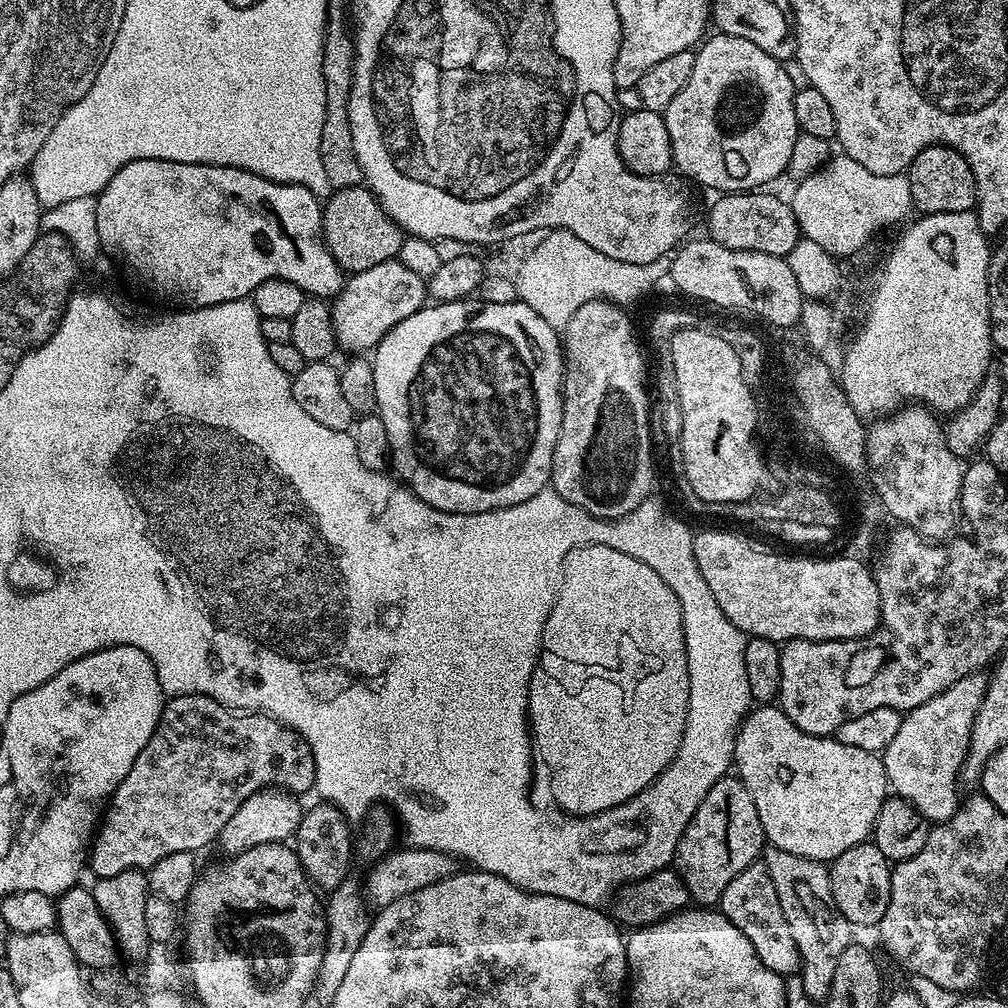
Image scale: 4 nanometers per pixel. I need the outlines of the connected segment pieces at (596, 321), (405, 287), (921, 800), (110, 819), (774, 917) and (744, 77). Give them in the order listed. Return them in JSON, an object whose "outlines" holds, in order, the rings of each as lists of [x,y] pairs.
{"outlines":[[[[591,300],[586,302],[586,306],[578,306],[578,310],[574,310],[574,314],[570,318],[570,322],[562,329],[562,351],[564,353],[564,409],[562,410],[562,426],[558,434],[558,442],[554,446],[554,458],[552,459],[552,479],[550,487],[552,491],[566,502],[570,502],[572,507],[580,508],[589,516],[599,516],[601,521],[614,522],[619,516],[630,514],[630,510],[634,510],[642,501],[649,499],[653,495],[652,492],[652,432],[648,429],[648,396],[644,393],[644,360],[640,357],[640,348],[636,345],[636,336],[632,333],[632,324],[628,321],[628,316],[623,307],[619,304],[614,304],[606,300]]],[[[387,260],[378,262],[378,266],[370,266],[370,270],[351,273],[345,279],[343,288],[336,293],[330,304],[330,315],[332,318],[332,333],[336,336],[336,343],[341,349],[352,352],[348,354],[360,354],[363,348],[375,349],[380,339],[390,331],[398,322],[410,318],[426,304],[426,280],[425,277],[414,274],[414,270],[406,270],[400,260]]],[[[983,671],[958,678],[954,686],[907,713],[894,742],[882,754],[891,791],[910,801],[929,822],[948,820],[957,810],[956,784],[961,783],[960,769],[968,756],[974,718],[987,689],[988,676]]],[[[209,696],[171,697],[164,705],[154,734],[150,734],[150,742],[146,742],[146,746],[142,746],[142,754],[138,754],[138,758],[134,758],[134,766],[130,766],[130,774],[126,774],[126,778],[122,778],[122,782],[114,790],[111,800],[108,801],[102,813],[102,819],[95,829],[94,839],[90,845],[90,868],[92,864],[93,877],[122,874],[131,868],[147,870],[154,866],[154,862],[158,862],[158,858],[166,858],[166,854],[174,854],[175,852],[199,853],[200,848],[206,847],[211,840],[213,843],[219,837],[222,826],[226,826],[226,822],[230,822],[234,810],[238,810],[238,806],[242,806],[242,802],[246,802],[246,798],[250,798],[250,794],[260,792],[269,786],[275,786],[293,794],[311,793],[315,782],[316,767],[310,746],[293,728],[287,728],[285,724],[280,723],[272,716],[264,715],[263,712],[237,714],[233,709],[224,707],[216,700],[211,700]]],[[[757,862],[746,866],[730,886],[722,894],[718,910],[754,946],[758,958],[762,958],[762,966],[770,966],[770,970],[781,974],[799,973],[800,955],[798,946],[794,942],[794,934],[790,934],[790,922],[786,922],[786,914],[782,914],[782,902],[778,902],[778,890],[774,890],[774,882],[762,862]]],[[[710,36],[699,45],[690,82],[682,86],[674,102],[662,113],[666,130],[670,130],[672,163],[675,171],[685,176],[685,181],[693,180],[704,188],[713,188],[716,194],[763,189],[789,171],[795,140],[801,133],[794,118],[797,85],[792,85],[792,76],[784,69],[787,67],[766,54],[762,46],[754,46],[754,42],[737,36]]]]}

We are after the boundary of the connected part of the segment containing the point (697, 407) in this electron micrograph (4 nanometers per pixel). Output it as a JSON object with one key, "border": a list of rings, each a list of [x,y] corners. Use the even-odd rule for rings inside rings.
{"border":[[[680,332],[680,336],[676,336],[676,376],[678,378],[677,398],[682,414],[682,430],[678,441],[680,464],[684,467],[682,474],[686,478],[686,482],[690,482],[691,495],[697,496],[704,506],[710,506],[714,500],[740,500],[740,496],[754,494],[754,486],[760,483],[760,475],[752,468],[752,462],[756,456],[751,456],[748,448],[748,432],[752,432],[752,410],[747,392],[744,392],[744,384],[740,384],[740,371],[736,369],[736,360],[732,360],[732,352],[728,352],[728,348],[724,348],[724,344],[720,344],[720,340],[715,340],[712,336],[704,336],[704,332]]]}

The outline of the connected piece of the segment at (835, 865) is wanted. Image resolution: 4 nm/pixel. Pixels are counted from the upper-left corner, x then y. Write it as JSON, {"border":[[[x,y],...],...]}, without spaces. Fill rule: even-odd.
{"border":[[[865,842],[843,852],[838,859],[831,861],[828,868],[830,886],[834,894],[836,909],[848,919],[849,924],[868,928],[879,925],[886,906],[890,906],[890,882],[893,865],[878,850],[878,846]]]}

